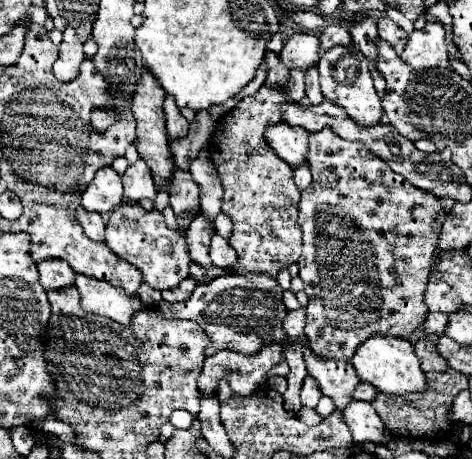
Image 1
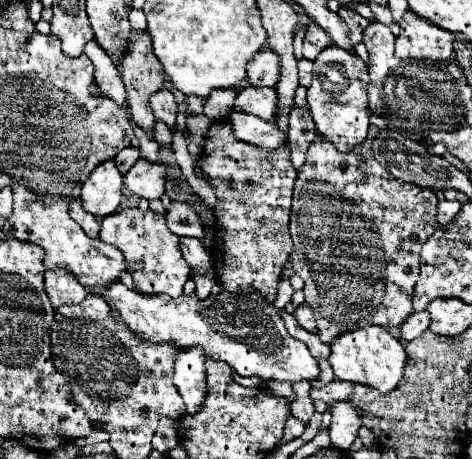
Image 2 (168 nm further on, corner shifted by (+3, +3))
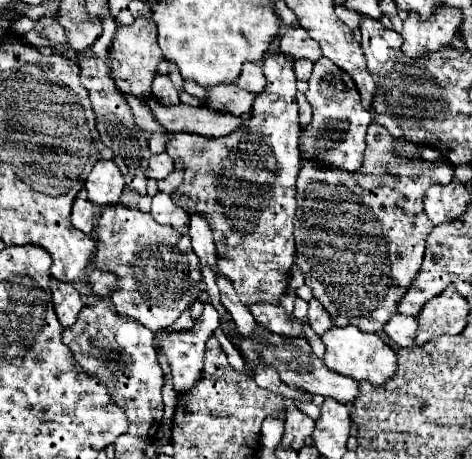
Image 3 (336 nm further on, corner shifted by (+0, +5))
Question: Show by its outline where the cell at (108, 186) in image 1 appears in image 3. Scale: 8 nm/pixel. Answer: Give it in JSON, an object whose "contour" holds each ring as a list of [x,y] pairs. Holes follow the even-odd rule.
{"contour":[[[98,160],[86,178],[88,200],[96,206],[116,204],[124,190],[124,180],[112,160]]]}

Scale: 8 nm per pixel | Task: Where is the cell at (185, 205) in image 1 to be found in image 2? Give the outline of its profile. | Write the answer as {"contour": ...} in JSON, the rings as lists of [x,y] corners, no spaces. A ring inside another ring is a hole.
{"contour":[[[181,236],[181,252],[193,272],[207,272],[211,268],[211,252],[201,244],[199,238]]]}

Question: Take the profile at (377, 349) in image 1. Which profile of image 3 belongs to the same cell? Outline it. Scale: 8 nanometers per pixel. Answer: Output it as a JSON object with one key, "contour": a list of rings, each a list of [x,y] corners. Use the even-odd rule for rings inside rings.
{"contour":[[[358,326],[332,328],[322,336],[322,342],[326,344],[324,364],[338,374],[354,378],[356,382],[370,382],[372,386],[380,386],[396,372],[396,352],[386,346],[380,336],[364,334],[358,330]]]}

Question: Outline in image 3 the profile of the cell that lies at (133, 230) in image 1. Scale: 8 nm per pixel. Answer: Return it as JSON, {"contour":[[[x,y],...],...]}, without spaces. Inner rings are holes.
{"contour":[[[118,202],[100,212],[96,240],[94,268],[112,272],[118,278],[118,286],[110,294],[110,304],[118,314],[134,318],[148,330],[158,332],[172,326],[176,318],[198,300],[202,272],[188,234],[162,226],[152,214],[142,214],[138,208]]]}

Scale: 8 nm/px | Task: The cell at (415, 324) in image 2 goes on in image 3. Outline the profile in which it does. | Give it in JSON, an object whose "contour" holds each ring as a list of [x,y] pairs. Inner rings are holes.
{"contour":[[[394,314],[394,318],[384,324],[384,334],[390,336],[390,340],[394,340],[398,346],[412,346],[412,338],[416,336],[416,320]]]}

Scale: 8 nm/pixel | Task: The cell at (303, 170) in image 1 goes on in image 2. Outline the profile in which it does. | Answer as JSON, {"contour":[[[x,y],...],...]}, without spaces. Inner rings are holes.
{"contour":[[[295,106],[291,110],[289,130],[287,130],[287,146],[291,150],[291,164],[295,166],[295,170],[301,170],[301,166],[305,164],[305,152],[309,148],[309,142],[317,138],[315,130],[317,128],[309,118],[307,108]]]}

